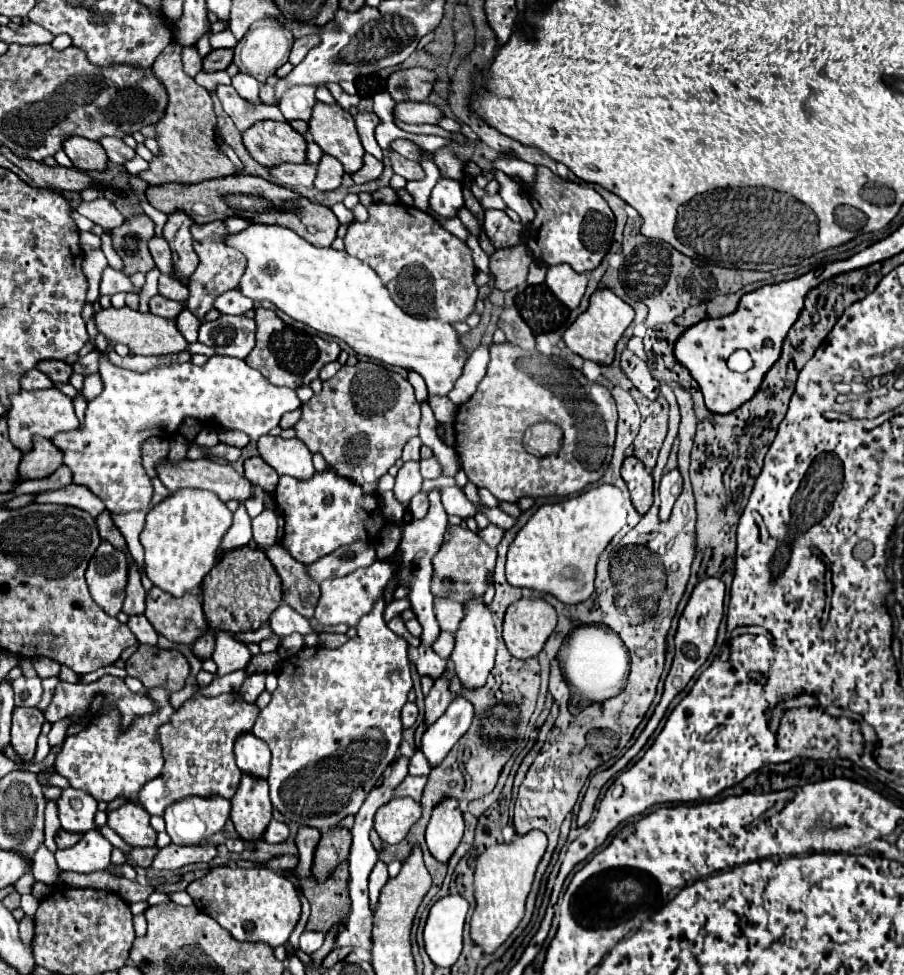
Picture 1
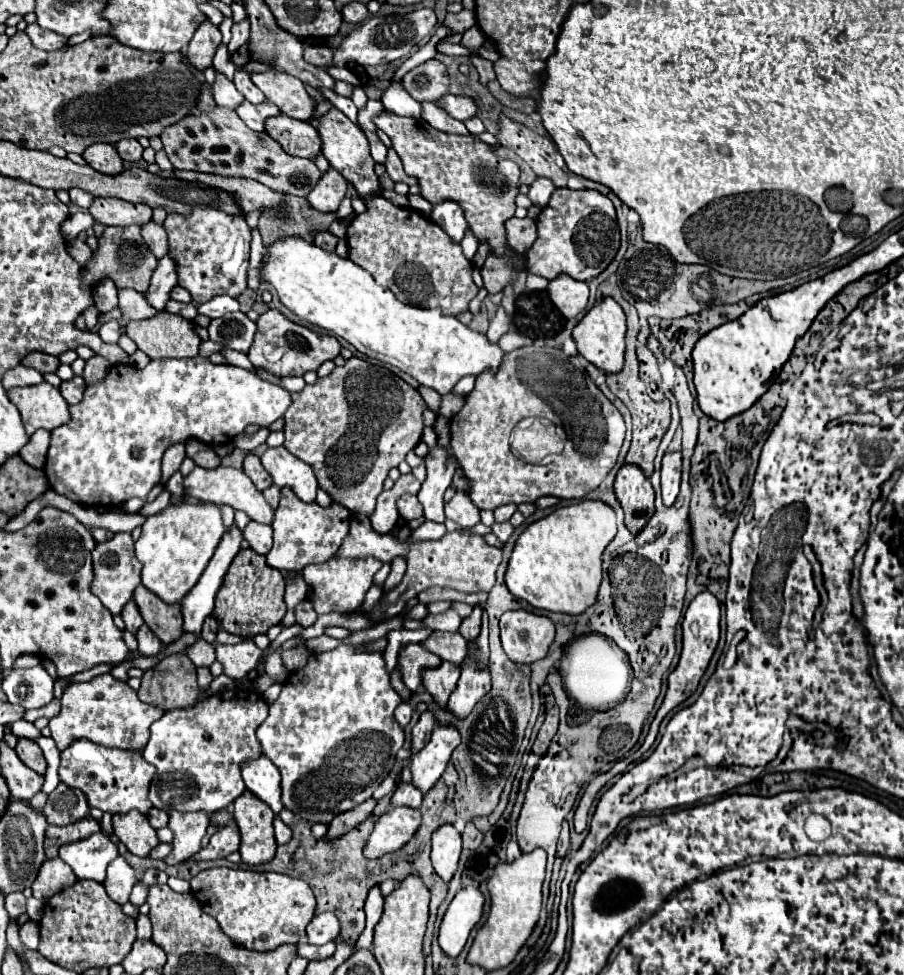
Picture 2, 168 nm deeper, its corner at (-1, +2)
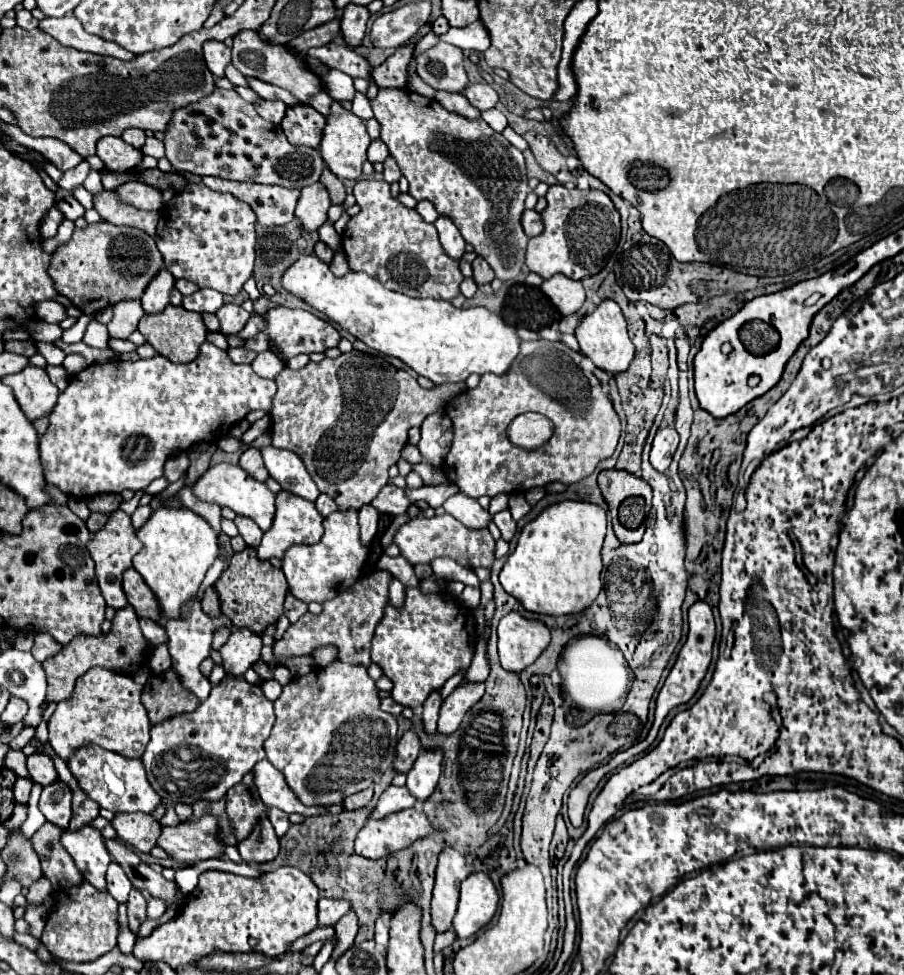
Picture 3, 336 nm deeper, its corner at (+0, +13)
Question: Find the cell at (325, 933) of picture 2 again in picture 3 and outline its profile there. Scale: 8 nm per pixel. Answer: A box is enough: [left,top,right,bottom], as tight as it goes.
[319,899,351,925]

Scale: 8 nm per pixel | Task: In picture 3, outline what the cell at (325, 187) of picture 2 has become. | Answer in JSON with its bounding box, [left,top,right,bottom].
[295,183,329,233]

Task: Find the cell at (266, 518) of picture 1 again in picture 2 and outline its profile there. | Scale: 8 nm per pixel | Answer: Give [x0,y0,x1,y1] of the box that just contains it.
[244,522,272,554]

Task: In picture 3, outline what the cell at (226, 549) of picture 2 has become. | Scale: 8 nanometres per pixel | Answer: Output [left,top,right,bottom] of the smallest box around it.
[165,599,232,701]

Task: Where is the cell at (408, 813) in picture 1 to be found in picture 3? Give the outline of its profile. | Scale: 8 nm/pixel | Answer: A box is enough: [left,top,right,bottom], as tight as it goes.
[355,809,435,859]

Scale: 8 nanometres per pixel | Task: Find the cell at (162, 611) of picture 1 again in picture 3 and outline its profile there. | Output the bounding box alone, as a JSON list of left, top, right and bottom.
[123,569,159,621]

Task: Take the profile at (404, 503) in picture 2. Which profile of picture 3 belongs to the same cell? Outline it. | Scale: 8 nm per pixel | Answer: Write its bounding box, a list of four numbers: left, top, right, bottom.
[371,485,411,515]

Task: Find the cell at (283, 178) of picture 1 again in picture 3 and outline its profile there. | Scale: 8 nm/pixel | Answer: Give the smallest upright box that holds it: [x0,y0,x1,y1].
[163,89,325,189]

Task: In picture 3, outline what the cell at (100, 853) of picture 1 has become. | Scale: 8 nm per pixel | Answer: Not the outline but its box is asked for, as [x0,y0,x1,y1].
[61,825,111,891]

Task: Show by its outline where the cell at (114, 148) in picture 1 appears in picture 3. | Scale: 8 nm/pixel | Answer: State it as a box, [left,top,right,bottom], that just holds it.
[121,129,147,147]

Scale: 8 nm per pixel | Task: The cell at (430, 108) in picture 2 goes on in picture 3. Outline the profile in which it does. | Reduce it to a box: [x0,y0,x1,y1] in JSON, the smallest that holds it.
[433,91,481,117]

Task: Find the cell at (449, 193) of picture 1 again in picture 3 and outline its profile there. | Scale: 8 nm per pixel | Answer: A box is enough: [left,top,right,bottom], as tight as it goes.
[435,217,465,259]

